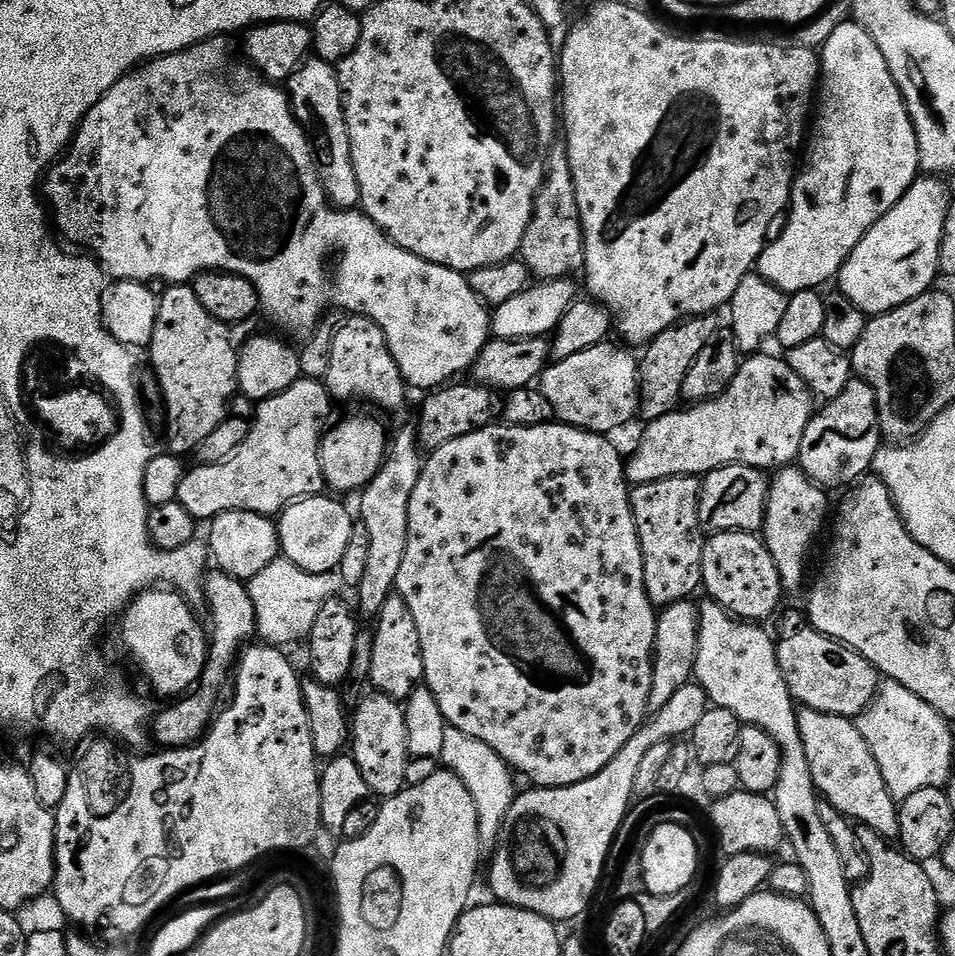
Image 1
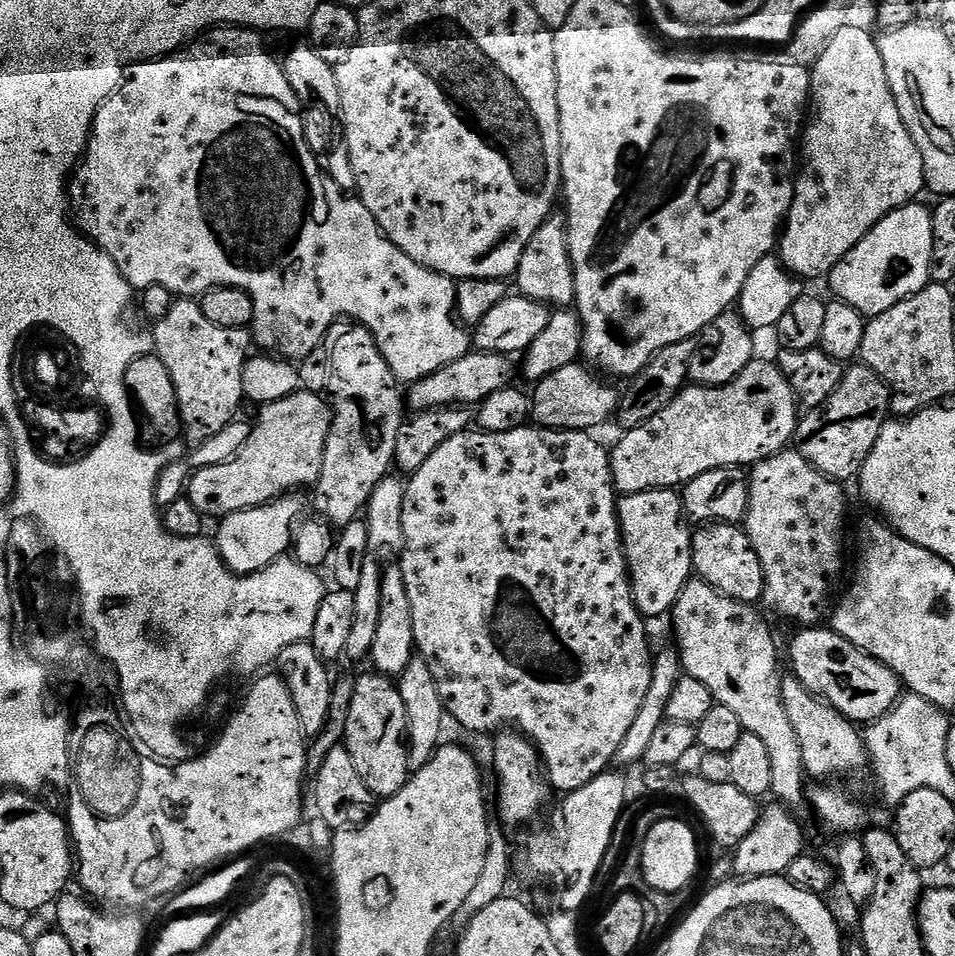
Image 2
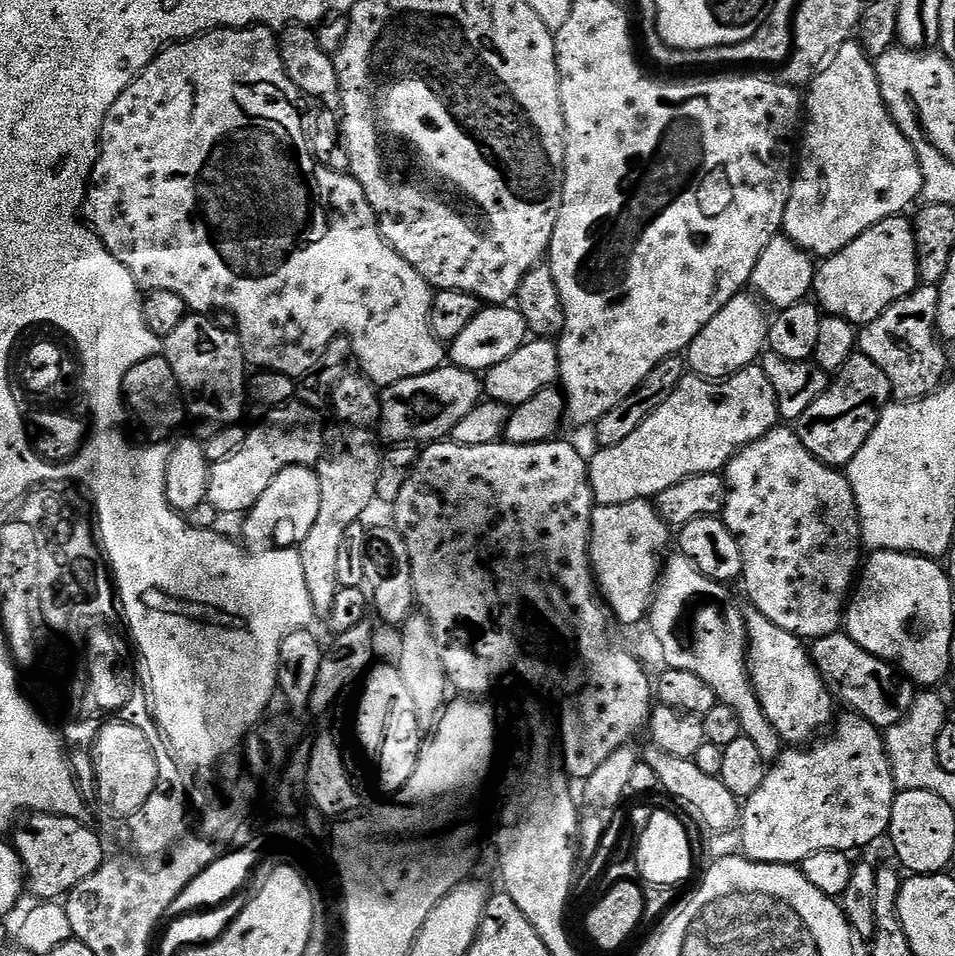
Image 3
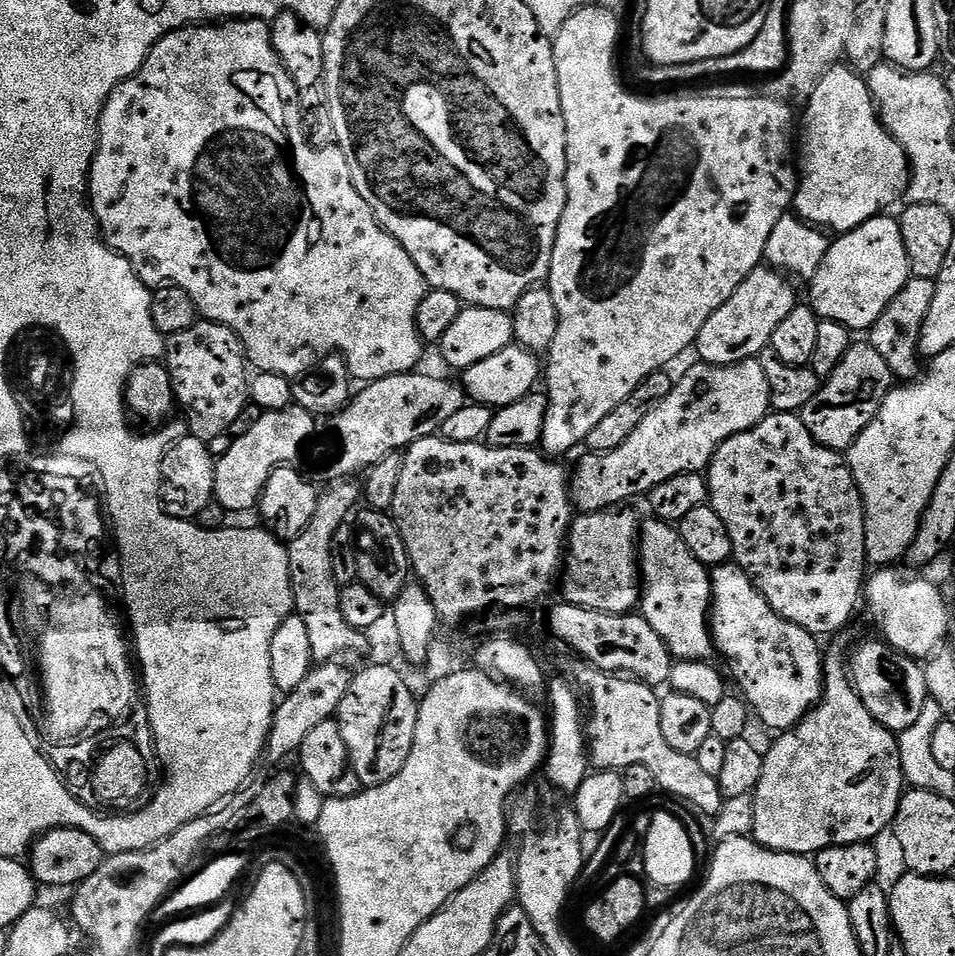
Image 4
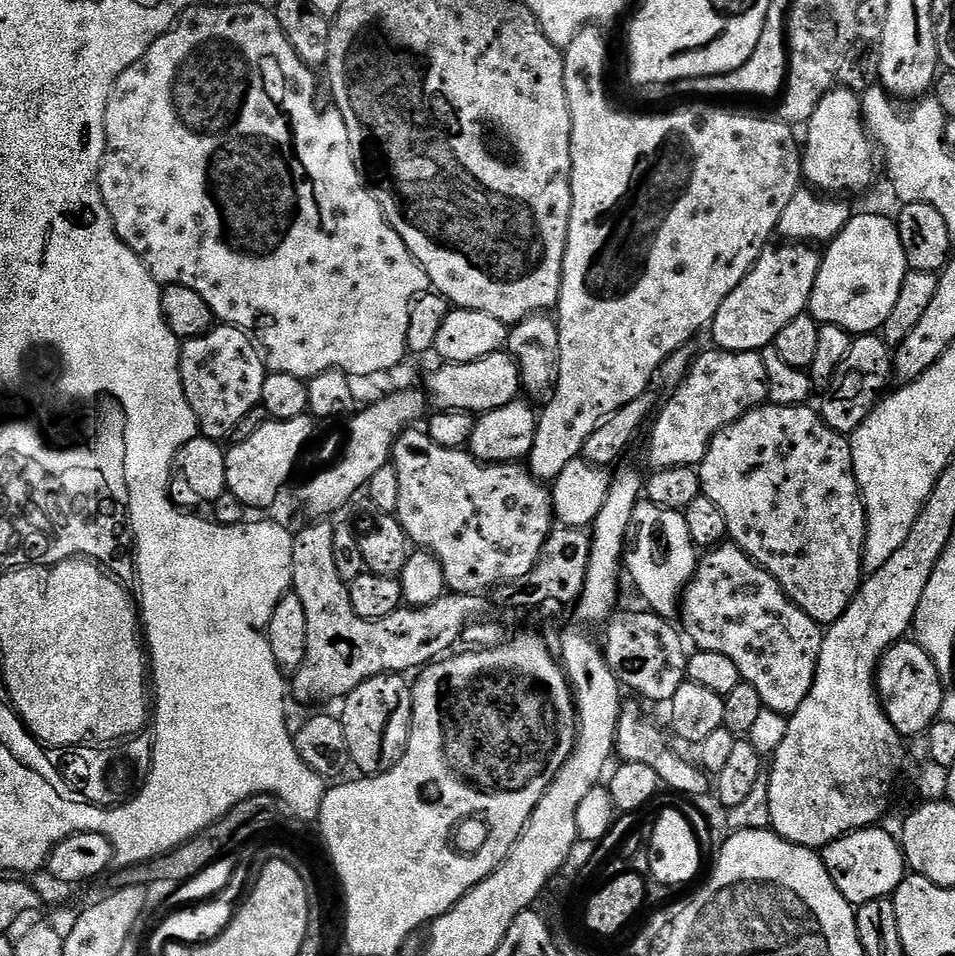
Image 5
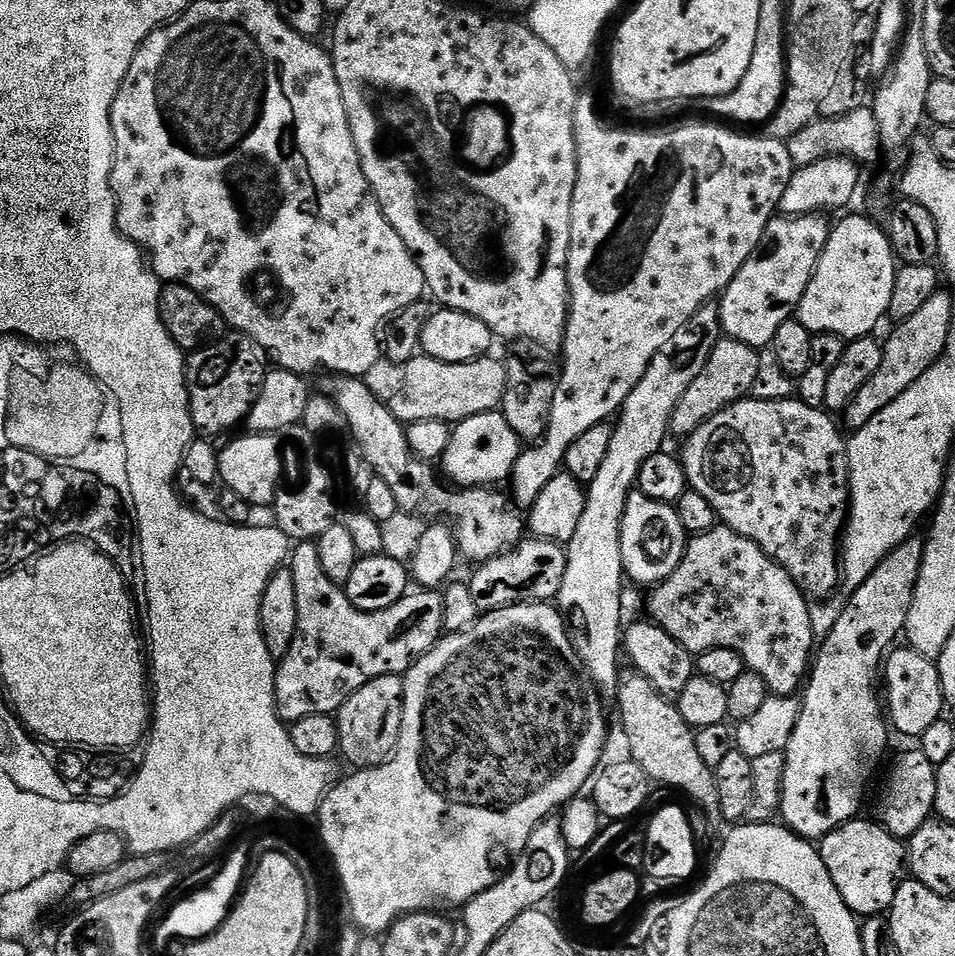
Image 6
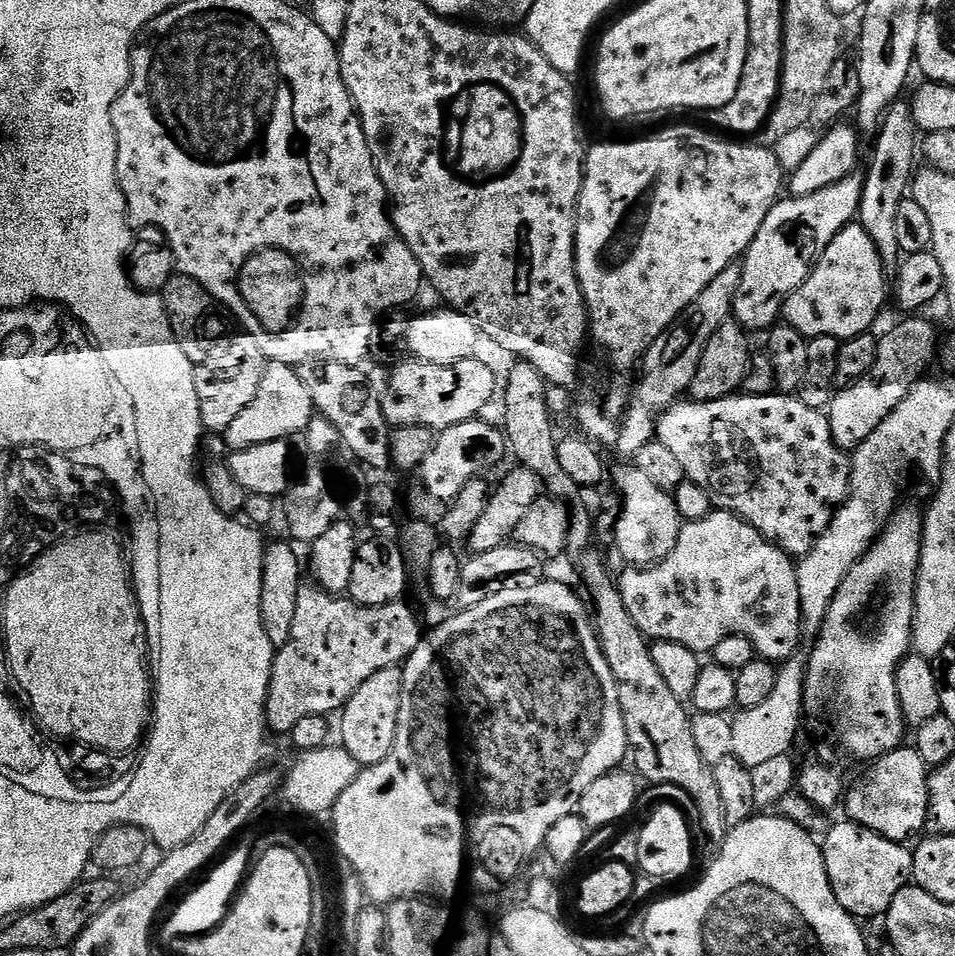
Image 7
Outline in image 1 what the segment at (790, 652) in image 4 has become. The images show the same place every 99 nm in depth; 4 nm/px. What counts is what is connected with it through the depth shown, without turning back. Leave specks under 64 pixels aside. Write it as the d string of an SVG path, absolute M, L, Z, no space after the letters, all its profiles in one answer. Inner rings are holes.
M801 707L796 713L796 721L802 734L802 746L806 746L806 758L810 761L810 774L814 778L817 793L828 800L830 806L837 808L840 815L874 830L886 841L895 841L900 835L898 801L890 794L890 790L886 790L886 778L882 778L882 770L878 770L878 762L874 762L874 754L870 754L870 746L866 746L866 738L862 738L855 719Z

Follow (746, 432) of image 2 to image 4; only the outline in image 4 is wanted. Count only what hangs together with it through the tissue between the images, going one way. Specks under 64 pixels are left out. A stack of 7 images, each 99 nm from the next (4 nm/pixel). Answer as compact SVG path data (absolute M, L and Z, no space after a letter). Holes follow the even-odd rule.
M759 359L743 360L737 364L706 364L696 365L677 379L672 385L670 394L650 415L642 418L642 423L618 450L609 452L588 452L576 464L576 472L571 473L570 487L575 507L581 513L602 512L613 506L624 506L635 496L647 497L654 486L662 486L674 478L674 474L687 472L703 473L711 464L718 446L726 442L734 434L750 430L755 424L761 424L773 411L770 382L766 382L766 370L762 370Z

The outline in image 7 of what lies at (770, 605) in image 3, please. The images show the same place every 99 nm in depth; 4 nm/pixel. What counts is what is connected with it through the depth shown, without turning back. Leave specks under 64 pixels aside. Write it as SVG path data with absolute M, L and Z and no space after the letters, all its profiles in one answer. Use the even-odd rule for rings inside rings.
M733 394L723 396L717 400L694 400L691 398L681 399L672 404L656 422L655 439L662 442L662 446L669 448L682 461L682 470L687 479L693 480L698 486L702 486L707 492L712 493L717 501L724 500L723 507L727 511L735 512L736 515L744 517L748 523L762 533L766 539L784 549L793 558L803 558L810 554L810 550L826 534L830 522L836 517L836 512L848 499L848 490L852 486L852 465L849 453L844 452L834 442L830 434L830 422L827 415L821 409L806 406L792 394L773 394L770 396L750 396L747 394Z

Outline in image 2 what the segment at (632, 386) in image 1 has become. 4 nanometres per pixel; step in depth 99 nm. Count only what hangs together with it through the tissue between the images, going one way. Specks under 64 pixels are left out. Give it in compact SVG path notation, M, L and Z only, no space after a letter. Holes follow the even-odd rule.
M583 363L562 366L535 385L530 392L530 416L539 427L563 428L565 432L588 432L616 415L618 392L608 384L595 380Z

